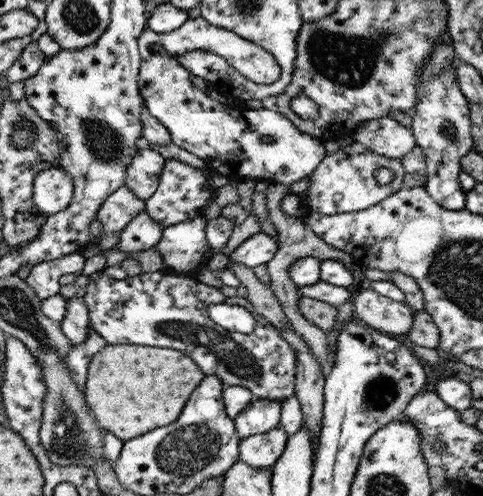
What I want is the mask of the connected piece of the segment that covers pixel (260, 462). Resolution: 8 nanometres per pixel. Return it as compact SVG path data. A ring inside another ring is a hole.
M279 425L268 433L258 433L243 438L240 444L240 460L258 470L270 470L285 452L289 437L289 434Z

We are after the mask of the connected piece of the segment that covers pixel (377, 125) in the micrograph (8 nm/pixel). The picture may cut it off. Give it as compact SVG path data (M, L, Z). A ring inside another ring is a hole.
M388 116L359 122L355 142L380 156L398 159L417 145L412 130Z

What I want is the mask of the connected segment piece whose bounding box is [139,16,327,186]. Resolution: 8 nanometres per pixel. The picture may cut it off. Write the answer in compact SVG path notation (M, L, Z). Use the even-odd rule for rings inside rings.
M189 18L180 29L169 33L158 33L153 30L145 30L140 36L141 68L139 74L139 86L141 97L145 101L145 108L155 116L168 130L172 143L189 150L194 156L208 162L212 168L216 168L218 174L233 179L235 183L242 182L243 178L254 178L260 186L267 183L290 185L303 178L308 178L316 167L324 160L326 154L325 144L312 136L300 133L294 123L283 114L276 111L250 111L243 108L231 108L219 103L210 97L207 92L194 88L190 82L190 70L180 61L180 58L193 50L216 51L222 58L241 71L246 78L260 85L274 84L281 75L280 65L267 50L261 46L234 34L231 30L224 30L214 26L205 18ZM263 136L269 136L274 141L264 143Z

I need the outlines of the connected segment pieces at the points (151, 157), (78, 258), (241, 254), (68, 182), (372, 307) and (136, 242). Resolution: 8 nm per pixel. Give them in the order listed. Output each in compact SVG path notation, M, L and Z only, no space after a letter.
M151 148L138 149L125 170L124 186L140 200L146 200L157 192L165 158Z
M70 253L69 256L54 261L44 261L34 265L25 281L36 291L37 297L44 299L56 296L60 292L60 280L64 274L82 272L85 258L81 253Z
M260 231L257 235L250 236L227 255L230 264L237 262L253 269L255 266L272 261L279 246L280 240L276 241L274 237Z
M64 169L42 170L33 180L33 201L42 213L56 215L69 208L74 187L73 178Z
M374 289L356 292L354 316L380 333L405 337L413 325L414 309L405 302L378 294Z
M146 209L141 210L125 229L121 230L116 249L122 252L140 252L157 245L164 232L162 223L155 221Z

